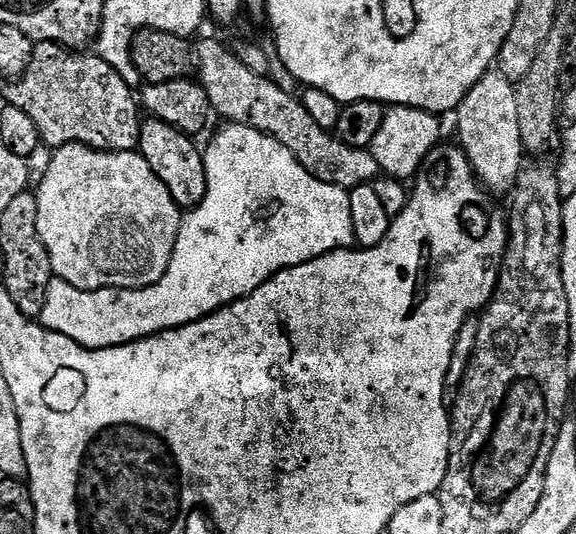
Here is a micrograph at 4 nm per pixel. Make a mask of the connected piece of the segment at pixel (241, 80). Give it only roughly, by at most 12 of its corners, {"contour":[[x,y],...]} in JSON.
{"contour":[[219,41],[197,45],[197,80],[224,122],[266,133],[309,175],[374,182],[370,149],[317,127],[302,100]]}

